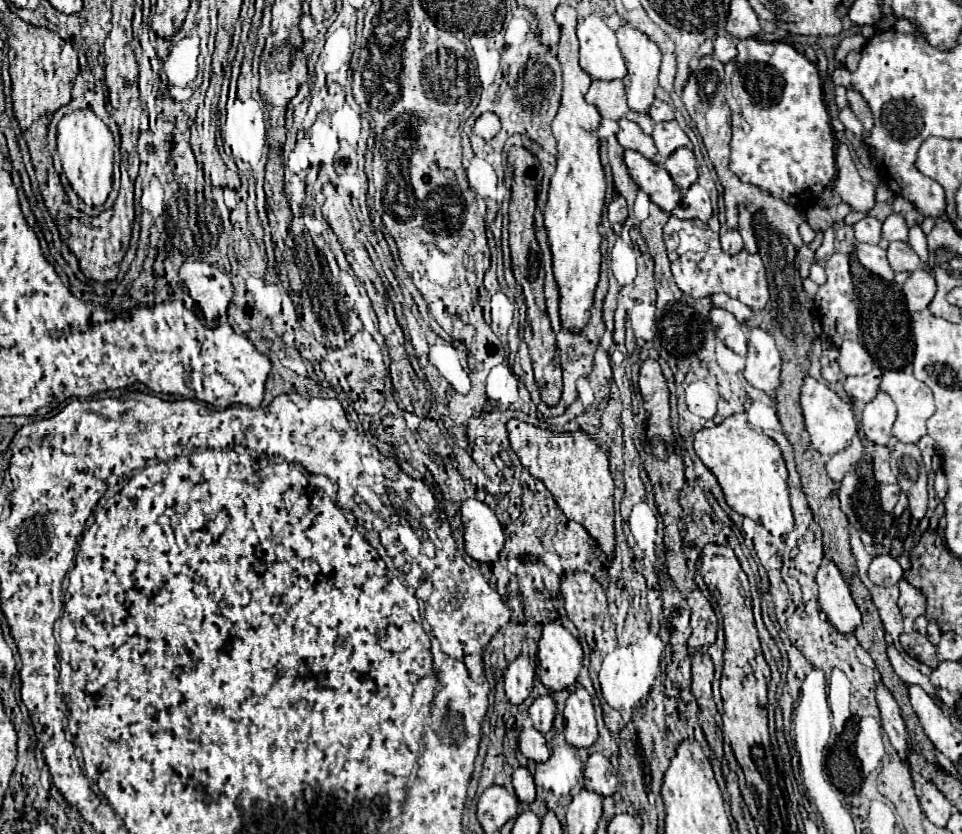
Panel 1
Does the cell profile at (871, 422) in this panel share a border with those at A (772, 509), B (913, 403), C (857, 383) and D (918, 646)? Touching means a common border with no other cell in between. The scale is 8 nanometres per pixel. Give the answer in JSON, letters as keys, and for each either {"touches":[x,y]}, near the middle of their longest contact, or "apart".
{"A":"apart","B":{"touches":[895,407]},"C":{"touches":[871,400]},"D":"apart"}

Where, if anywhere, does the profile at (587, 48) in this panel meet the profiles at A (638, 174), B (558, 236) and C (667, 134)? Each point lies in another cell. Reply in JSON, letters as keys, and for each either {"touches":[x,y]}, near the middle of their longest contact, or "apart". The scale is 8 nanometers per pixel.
{"A":"apart","B":{"touches":[578,53]},"C":"apart"}

